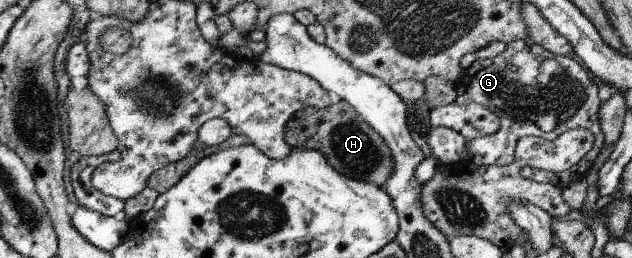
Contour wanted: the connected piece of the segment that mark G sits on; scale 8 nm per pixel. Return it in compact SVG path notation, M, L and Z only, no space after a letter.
M527 40L512 41L507 49L493 59L474 58L468 68L460 72L454 83L457 90L456 102L469 105L478 103L488 107L501 119L499 131L491 136L467 140L467 158L477 165L505 166L514 160L517 141L523 136L537 136L554 140L573 128L589 129L595 141L592 149L579 163L563 172L546 172L525 166L521 177L541 184L552 184L565 188L581 181L592 168L600 149L604 145L603 131L599 125L599 109L602 101L598 95L598 85L591 79L590 71L578 58L556 56L543 47Z

